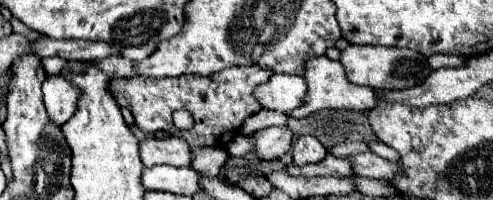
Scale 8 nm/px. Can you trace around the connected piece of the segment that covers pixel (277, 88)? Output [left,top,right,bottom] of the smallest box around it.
[255,73,307,113]

